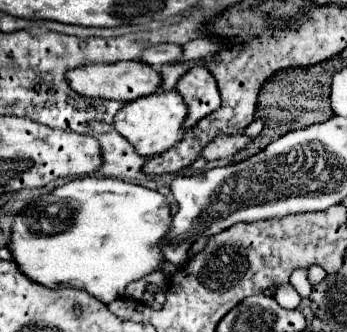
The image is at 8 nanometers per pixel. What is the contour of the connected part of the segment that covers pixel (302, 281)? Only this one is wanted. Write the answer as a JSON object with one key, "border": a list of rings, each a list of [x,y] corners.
{"border":[[[294,271],[294,275],[290,277],[290,283],[300,293],[300,297],[308,297],[310,291],[312,291],[312,287],[310,287],[310,283],[306,279],[306,271]]]}

